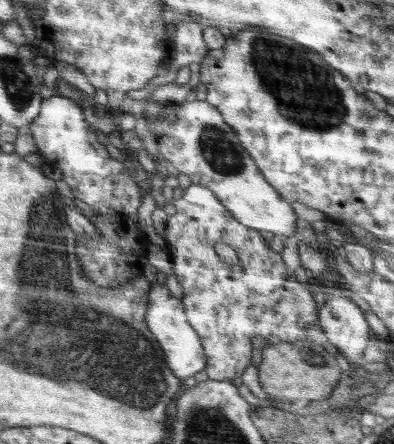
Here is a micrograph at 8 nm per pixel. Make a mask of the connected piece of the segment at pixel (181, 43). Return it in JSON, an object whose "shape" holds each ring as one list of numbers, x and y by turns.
{"shape":[[180,21,176,24,173,44,176,57,169,62,168,72,157,74,147,83,152,85,153,90,162,85,174,83,177,71,182,67,192,63,201,64,209,50,203,40,203,28,200,23,194,23,194,21]]}

